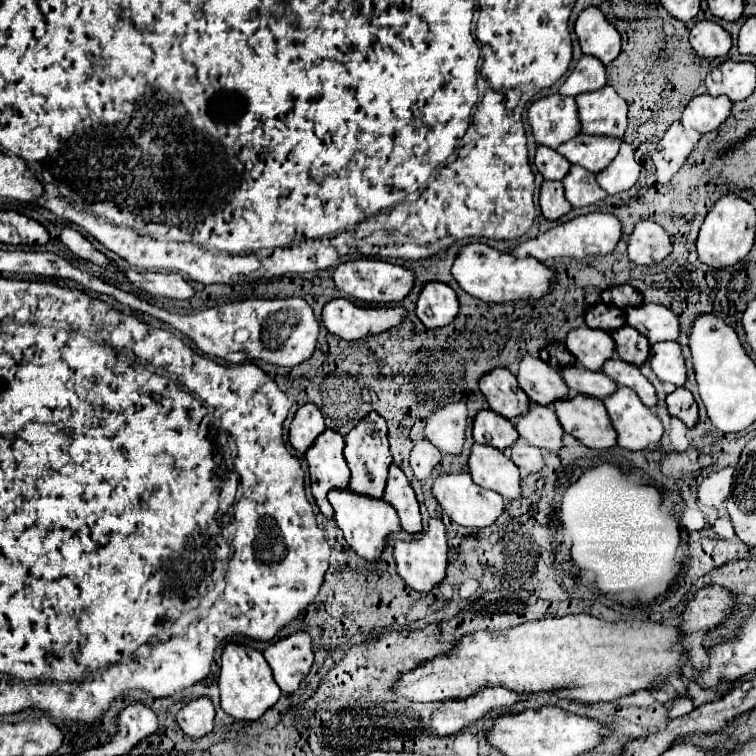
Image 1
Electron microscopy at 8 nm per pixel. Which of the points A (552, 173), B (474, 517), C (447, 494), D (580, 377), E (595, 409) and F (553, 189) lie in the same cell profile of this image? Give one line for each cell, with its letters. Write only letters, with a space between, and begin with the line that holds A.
A
B C
D
E
F

